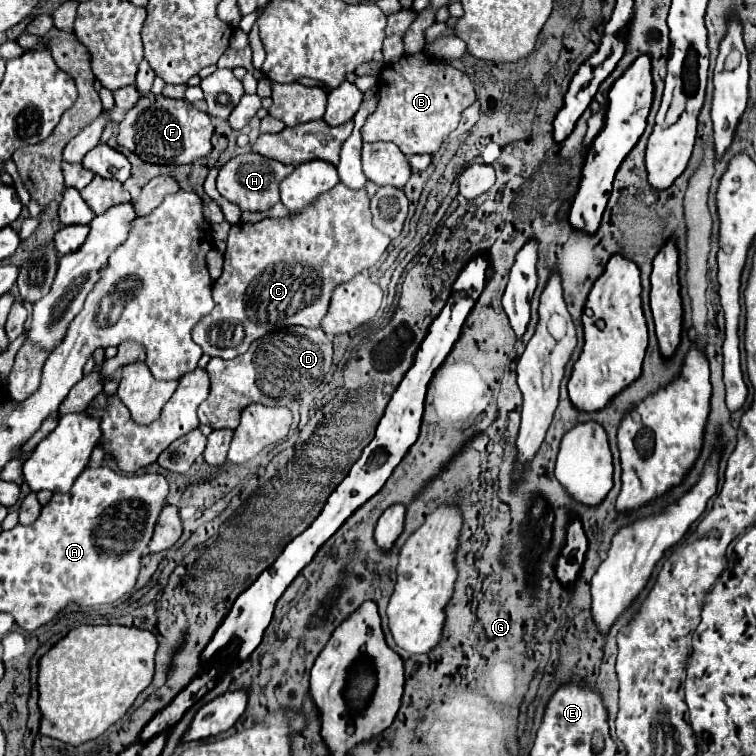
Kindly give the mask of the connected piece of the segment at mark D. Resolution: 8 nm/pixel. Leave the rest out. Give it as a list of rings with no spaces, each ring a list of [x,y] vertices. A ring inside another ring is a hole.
[[[283,327],[251,343],[251,347],[231,359],[223,361],[213,357],[207,365],[211,379],[209,397],[199,405],[199,421],[211,429],[235,429],[241,411],[251,403],[287,405],[321,385],[323,375],[331,369],[333,345],[321,329],[309,327]]]

